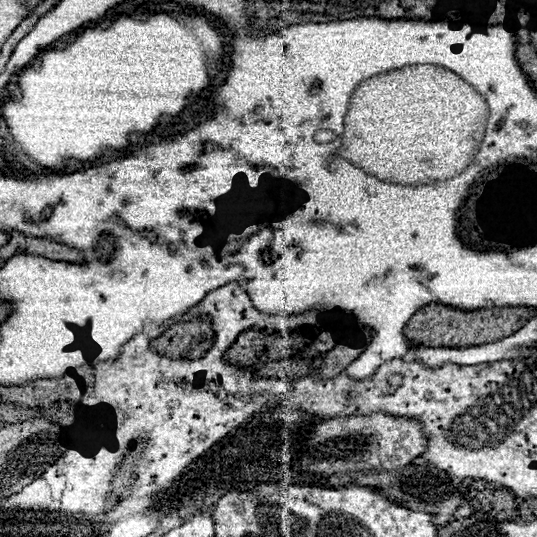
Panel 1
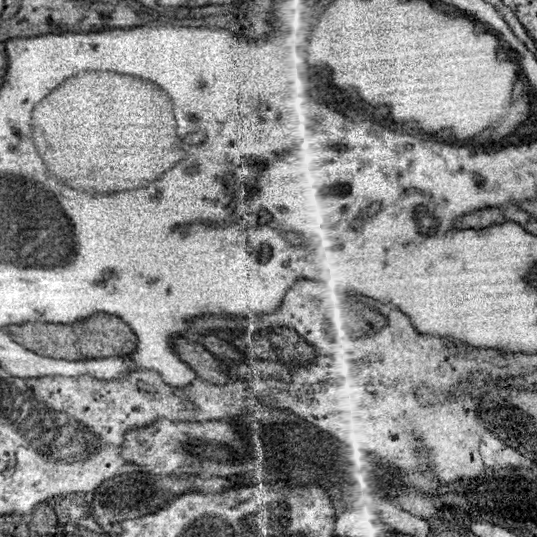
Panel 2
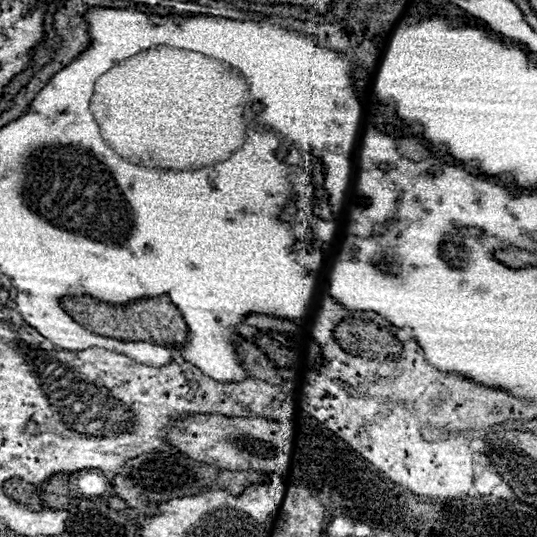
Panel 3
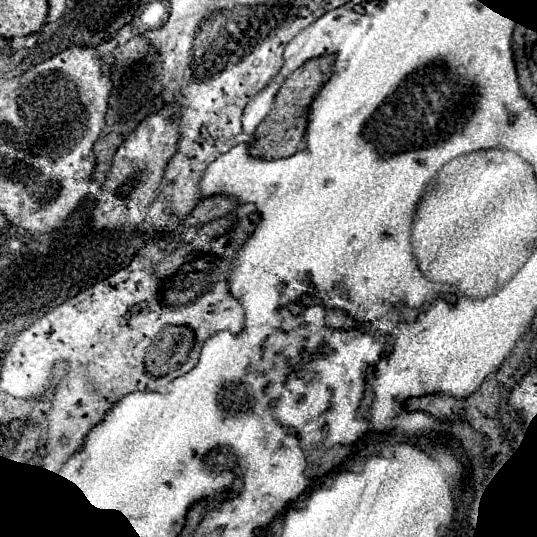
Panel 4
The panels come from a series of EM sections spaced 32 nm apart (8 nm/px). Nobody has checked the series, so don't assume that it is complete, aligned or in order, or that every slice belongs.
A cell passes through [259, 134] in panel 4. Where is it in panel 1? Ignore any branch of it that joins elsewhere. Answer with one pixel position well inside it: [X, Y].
[435, 325]

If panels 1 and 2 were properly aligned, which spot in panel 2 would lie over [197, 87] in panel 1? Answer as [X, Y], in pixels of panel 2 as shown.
[317, 65]

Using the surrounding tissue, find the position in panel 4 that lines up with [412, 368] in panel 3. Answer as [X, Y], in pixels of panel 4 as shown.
[132, 377]

